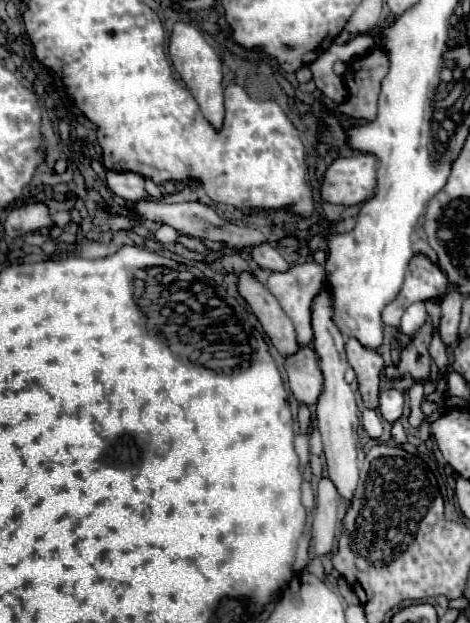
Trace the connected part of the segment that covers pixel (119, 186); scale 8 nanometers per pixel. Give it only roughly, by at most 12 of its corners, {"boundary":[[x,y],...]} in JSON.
{"boundary":[[107,172],[107,186],[121,198],[145,198],[135,172]]}

